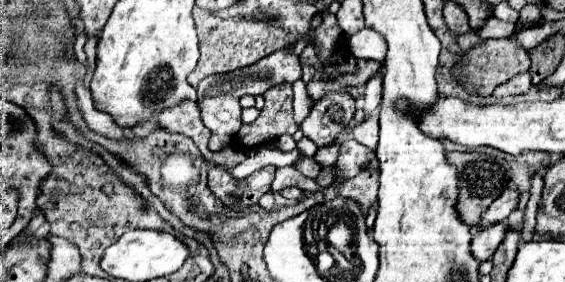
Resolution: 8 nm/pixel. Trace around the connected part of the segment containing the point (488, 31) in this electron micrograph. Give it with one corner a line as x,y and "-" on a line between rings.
490,17
488,23
484,25
484,29
478,33
482,39
496,39
496,37
508,37
512,35
516,29
514,23
506,23
506,21
498,21
496,17

